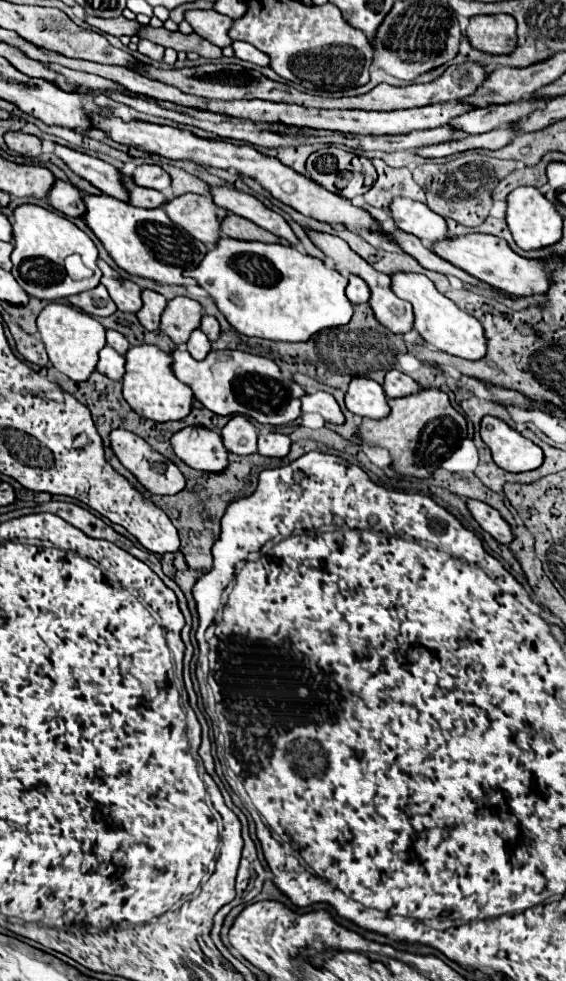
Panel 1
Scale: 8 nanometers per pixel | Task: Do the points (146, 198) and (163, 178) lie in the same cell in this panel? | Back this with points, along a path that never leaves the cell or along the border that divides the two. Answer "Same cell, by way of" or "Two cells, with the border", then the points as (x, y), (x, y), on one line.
Two cells, with the border (131, 176), (131, 183), (134, 183), (136, 186), (145, 189), (149, 188), (155, 191), (162, 191)

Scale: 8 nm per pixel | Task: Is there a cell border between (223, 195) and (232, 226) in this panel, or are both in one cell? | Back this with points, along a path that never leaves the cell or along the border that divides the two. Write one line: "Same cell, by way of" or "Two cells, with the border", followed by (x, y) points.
Two cells, with the border (229, 213), (250, 220), (256, 226), (268, 232), (273, 232), (281, 238)

